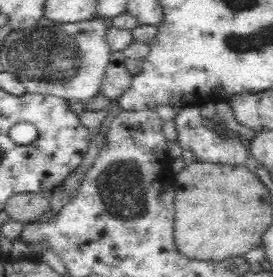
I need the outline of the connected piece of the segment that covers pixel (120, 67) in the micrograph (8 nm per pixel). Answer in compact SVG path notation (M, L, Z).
M112 51L111 61L106 67L103 81L100 85L102 93L110 101L117 101L118 97L130 87L132 74L126 66L126 56L121 51Z

